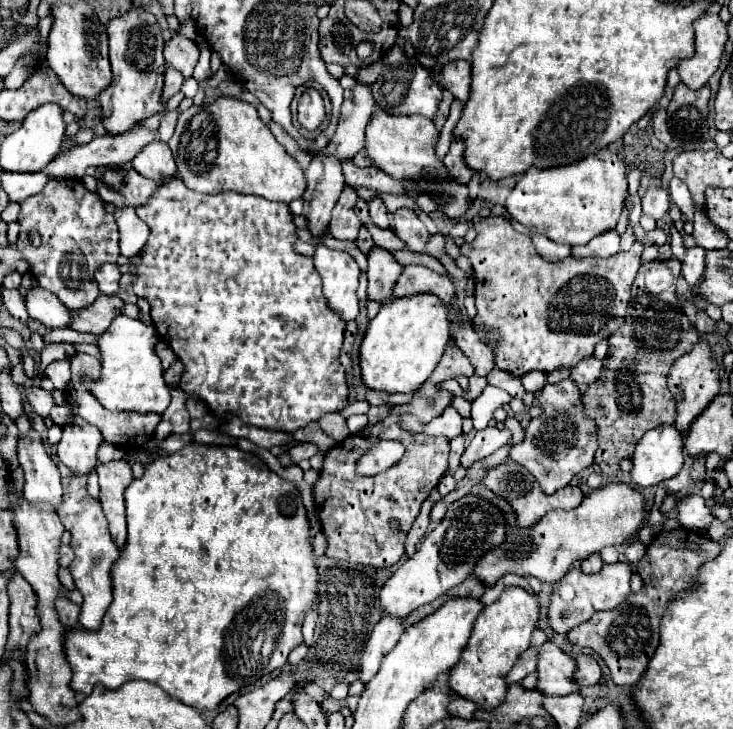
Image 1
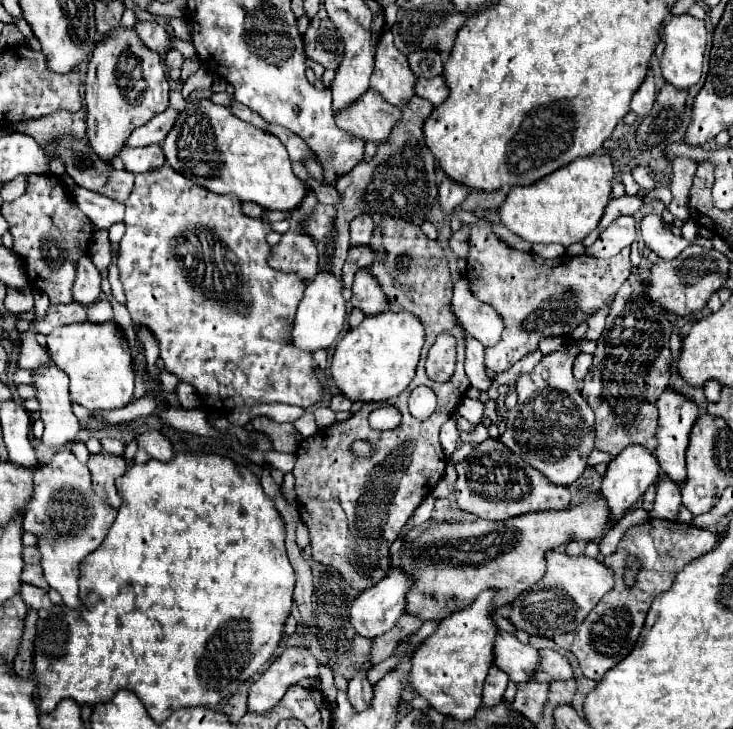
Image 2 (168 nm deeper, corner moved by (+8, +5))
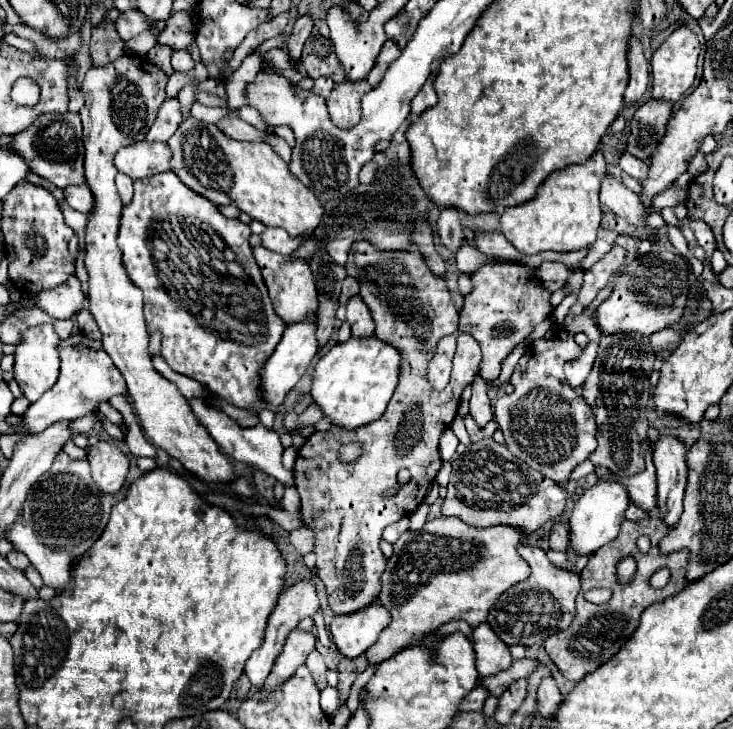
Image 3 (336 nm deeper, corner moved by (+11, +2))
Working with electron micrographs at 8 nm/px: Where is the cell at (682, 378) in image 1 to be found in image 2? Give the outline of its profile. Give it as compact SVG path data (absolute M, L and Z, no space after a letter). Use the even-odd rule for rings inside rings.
M665 389L665 393L661 395L661 399L657 401L657 409L659 409L659 427L657 427L657 441L659 447L655 449L657 461L661 465L661 471L677 485L683 485L687 481L687 469L685 469L685 451L689 445L689 435L691 429L699 417L697 413L697 405L691 403L689 399L685 399L683 395Z

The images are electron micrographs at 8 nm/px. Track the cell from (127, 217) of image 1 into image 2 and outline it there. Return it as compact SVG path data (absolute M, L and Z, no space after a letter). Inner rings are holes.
M75 187L73 201L97 229L109 229L113 223L123 221L125 205L119 201L113 201L109 197L103 197L99 193L93 193L83 187Z

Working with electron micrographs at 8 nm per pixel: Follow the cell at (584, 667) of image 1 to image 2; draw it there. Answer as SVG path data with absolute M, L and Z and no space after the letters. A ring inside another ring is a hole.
M541 649L539 655L541 655L541 659L539 659L541 665L537 667L537 671L533 675L537 681L551 683L551 681L557 681L557 679L565 681L565 679L573 677L571 665L561 653L557 653L553 649Z

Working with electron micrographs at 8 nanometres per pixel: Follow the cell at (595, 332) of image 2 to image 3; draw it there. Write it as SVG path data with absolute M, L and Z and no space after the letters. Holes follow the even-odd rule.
M552 324L548 334L530 344L516 364L510 378L514 392L500 396L494 402L494 418L504 432L508 450L558 484L568 482L574 468L596 448L594 414L584 398L564 380L564 364L582 352L584 348L576 344L572 334L558 324Z

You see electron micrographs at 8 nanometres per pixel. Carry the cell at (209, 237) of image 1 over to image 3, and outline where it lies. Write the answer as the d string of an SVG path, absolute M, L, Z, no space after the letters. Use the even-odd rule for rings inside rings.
M170 170L144 180L134 180L134 198L122 210L118 234L118 246L122 250L126 274L132 284L144 292L144 318L148 334L162 334L160 354L166 364L178 374L198 380L206 390L238 408L260 404L260 398L256 398L256 368L260 368L260 364L272 356L286 328L284 320L276 316L268 288L256 270L252 246L248 242L250 234L250 226L236 218L226 218L216 204L204 200L204 196L198 192L188 190ZM156 218L164 218L164 282L160 280L158 266L152 256L150 234L158 222ZM232 264L238 264L244 272L248 272L248 276L238 278L230 274Z

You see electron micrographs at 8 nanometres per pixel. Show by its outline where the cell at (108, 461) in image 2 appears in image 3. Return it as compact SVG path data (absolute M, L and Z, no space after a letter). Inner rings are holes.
M98 442L88 448L88 462L92 478L102 492L116 494L124 486L128 474L128 456L110 442Z

